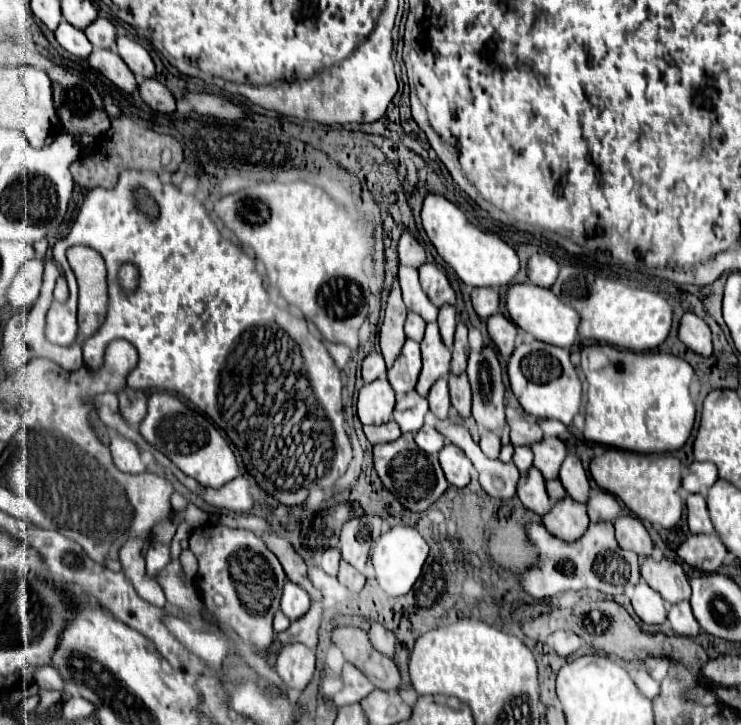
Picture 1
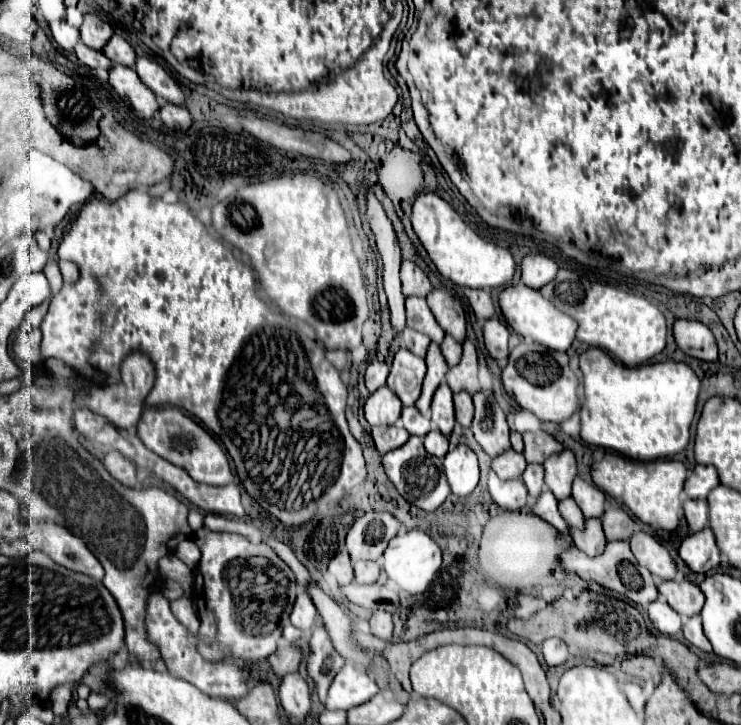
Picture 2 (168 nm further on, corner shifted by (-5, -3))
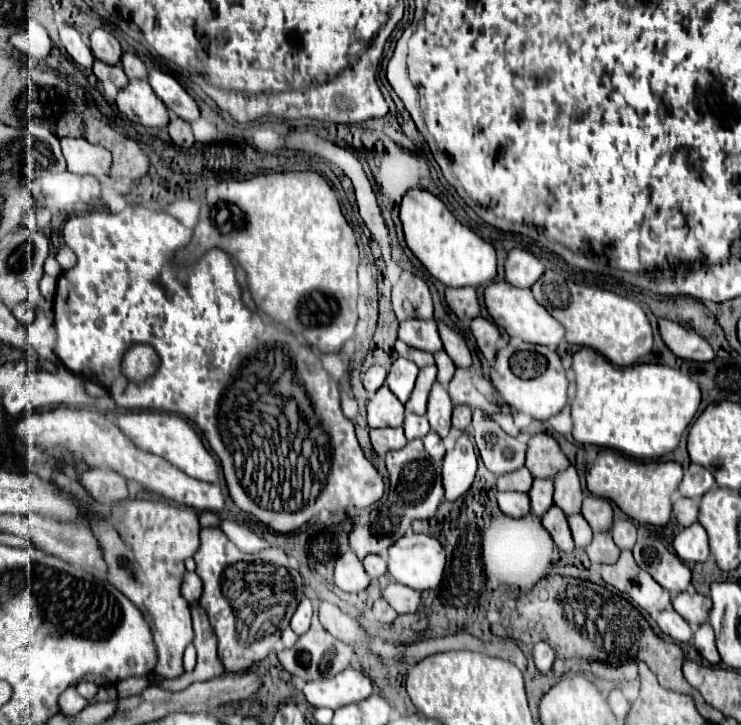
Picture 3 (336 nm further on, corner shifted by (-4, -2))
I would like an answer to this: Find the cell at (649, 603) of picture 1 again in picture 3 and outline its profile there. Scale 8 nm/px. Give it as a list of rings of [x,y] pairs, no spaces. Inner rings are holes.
[[[674,608],[662,610],[662,612],[658,614],[656,622],[658,622],[660,630],[662,630],[666,636],[670,636],[672,640],[676,640],[676,642],[688,642],[688,640],[692,638],[692,628],[690,628],[690,624],[688,624]]]

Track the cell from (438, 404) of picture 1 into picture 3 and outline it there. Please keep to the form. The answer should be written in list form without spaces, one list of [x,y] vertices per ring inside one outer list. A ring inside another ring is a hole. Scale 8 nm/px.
[[[434,384],[430,398],[428,398],[428,422],[432,426],[432,430],[436,434],[440,434],[442,438],[448,436],[450,432],[450,416],[452,416],[452,402],[450,396],[446,392],[446,388],[442,384]]]

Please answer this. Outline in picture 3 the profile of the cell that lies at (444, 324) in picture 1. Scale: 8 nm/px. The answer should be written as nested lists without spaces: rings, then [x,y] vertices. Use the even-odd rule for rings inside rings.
[[[438,350],[434,354],[434,358],[436,358],[436,366],[438,366],[438,382],[446,386],[452,380],[456,366],[454,366],[454,362],[450,360],[450,356],[444,350]]]

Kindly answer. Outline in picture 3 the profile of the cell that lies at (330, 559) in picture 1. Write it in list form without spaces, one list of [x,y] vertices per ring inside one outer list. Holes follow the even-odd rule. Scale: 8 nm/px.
[[[346,550],[336,566],[334,566],[334,582],[340,590],[346,592],[360,592],[368,586],[370,578],[362,568],[362,562],[356,558],[356,554],[352,550]]]

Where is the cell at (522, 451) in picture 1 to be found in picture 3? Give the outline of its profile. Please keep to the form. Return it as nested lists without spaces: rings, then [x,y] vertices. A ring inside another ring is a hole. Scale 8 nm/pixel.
[[[534,478],[534,484],[532,484],[530,492],[528,492],[534,516],[542,516],[552,506],[552,502],[554,502],[552,492],[554,492],[552,480],[536,480]]]

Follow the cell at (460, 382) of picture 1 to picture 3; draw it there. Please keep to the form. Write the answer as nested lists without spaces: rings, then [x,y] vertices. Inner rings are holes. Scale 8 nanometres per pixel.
[[[464,404],[454,406],[452,426],[454,426],[456,430],[466,430],[466,428],[470,426],[470,420],[472,420],[472,408],[470,408],[470,406],[464,406]]]

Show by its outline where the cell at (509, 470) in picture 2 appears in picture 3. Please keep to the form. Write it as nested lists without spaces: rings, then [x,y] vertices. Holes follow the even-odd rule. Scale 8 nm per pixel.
[[[522,466],[514,472],[506,472],[506,476],[498,476],[498,490],[516,490],[516,492],[528,492],[532,486],[530,472]]]

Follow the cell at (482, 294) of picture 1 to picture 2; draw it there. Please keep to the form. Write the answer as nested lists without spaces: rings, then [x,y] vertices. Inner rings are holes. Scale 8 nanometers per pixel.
[[[465,289],[463,291],[473,313],[475,313],[475,319],[477,321],[485,321],[485,319],[491,319],[495,315],[495,307],[493,307],[493,301],[491,301],[491,295],[487,291],[481,291],[481,289]]]

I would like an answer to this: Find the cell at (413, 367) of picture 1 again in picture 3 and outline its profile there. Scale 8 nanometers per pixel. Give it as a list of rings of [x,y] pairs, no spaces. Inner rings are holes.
[[[396,358],[390,372],[388,372],[388,378],[386,378],[386,384],[388,388],[398,396],[398,400],[402,404],[408,402],[412,390],[414,390],[414,382],[416,382],[416,376],[418,376],[418,366],[406,358]]]

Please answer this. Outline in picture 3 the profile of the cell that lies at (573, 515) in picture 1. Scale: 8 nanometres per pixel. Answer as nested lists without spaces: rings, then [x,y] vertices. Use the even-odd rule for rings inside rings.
[[[596,532],[592,542],[586,546],[586,554],[594,564],[612,564],[618,560],[620,550],[608,532]]]

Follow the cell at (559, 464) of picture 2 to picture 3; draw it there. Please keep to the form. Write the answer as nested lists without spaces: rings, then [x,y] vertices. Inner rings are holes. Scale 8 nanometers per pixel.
[[[570,464],[566,472],[558,472],[558,476],[554,476],[554,504],[560,506],[564,514],[574,514],[580,512],[582,498],[582,484],[578,480],[576,468]]]

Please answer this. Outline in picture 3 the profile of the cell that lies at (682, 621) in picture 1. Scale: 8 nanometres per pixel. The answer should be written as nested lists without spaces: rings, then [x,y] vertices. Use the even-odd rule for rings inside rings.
[[[708,622],[700,624],[692,636],[692,644],[696,646],[696,650],[712,664],[720,662],[720,656],[718,656],[718,650],[716,650],[716,644],[714,644],[714,632],[710,628]]]

